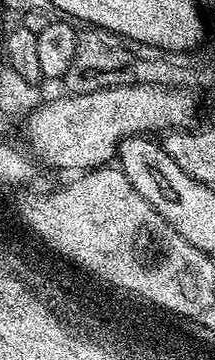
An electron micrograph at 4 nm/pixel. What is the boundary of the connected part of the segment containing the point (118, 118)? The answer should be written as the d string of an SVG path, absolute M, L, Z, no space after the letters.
M138 82L97 90L95 93L63 94L60 100L49 102L47 100L41 103L26 117L27 144L40 161L48 160L55 168L79 168L75 170L101 168L110 165L116 159L119 143L125 138L155 134L151 132L163 134L168 130L186 129L190 125L187 123L195 116L195 100L190 94L190 91L178 87Z

